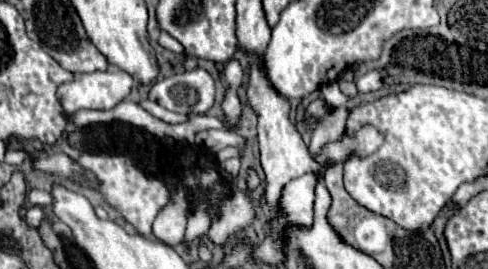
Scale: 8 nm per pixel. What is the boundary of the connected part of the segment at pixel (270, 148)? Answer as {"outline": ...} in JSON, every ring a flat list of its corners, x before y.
{"outline":[[263,60,251,62,249,66,249,82,247,82,247,98,257,114,257,138,259,138,259,152,261,152,261,166,265,172,265,192,267,202,271,206,271,212,277,210,277,202,281,198,283,186,307,172,313,172,319,168,319,164,311,158,305,142,301,140,299,130,291,122,291,104,287,98,283,98,269,82]]}

